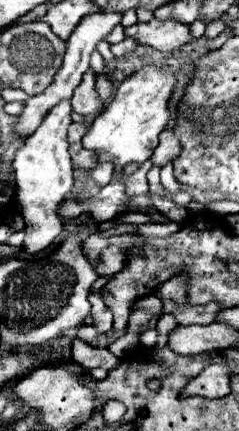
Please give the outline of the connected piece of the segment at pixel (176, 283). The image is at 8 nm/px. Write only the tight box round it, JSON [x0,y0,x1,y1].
[156,276,186,304]

